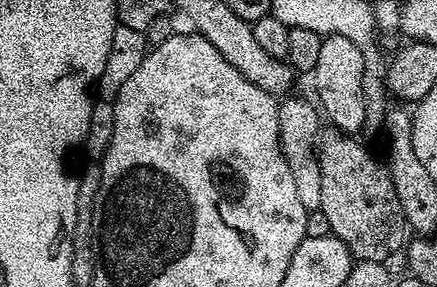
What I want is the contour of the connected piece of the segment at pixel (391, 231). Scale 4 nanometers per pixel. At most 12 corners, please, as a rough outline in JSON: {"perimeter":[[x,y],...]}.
{"perimeter":[[321,136],[320,211],[358,261],[408,229],[387,168],[353,136]]}

